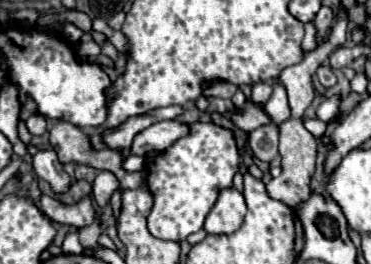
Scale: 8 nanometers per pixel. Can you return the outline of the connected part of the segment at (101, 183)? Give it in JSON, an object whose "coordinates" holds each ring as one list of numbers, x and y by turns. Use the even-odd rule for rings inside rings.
{"coordinates":[[101,171,101,173,97,175,95,183,93,183,93,197,95,197,97,205,99,205,99,207,107,205,109,199,111,199,111,195,113,195,117,189,121,189,119,179,117,179,111,171]]}

